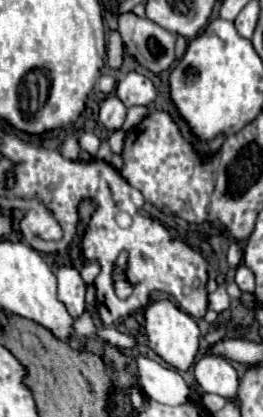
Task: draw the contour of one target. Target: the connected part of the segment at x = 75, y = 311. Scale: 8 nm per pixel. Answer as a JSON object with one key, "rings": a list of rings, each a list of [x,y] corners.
{"rings":[[[72,266],[58,268],[58,300],[68,308],[70,316],[80,316],[84,312],[86,284]]]}

